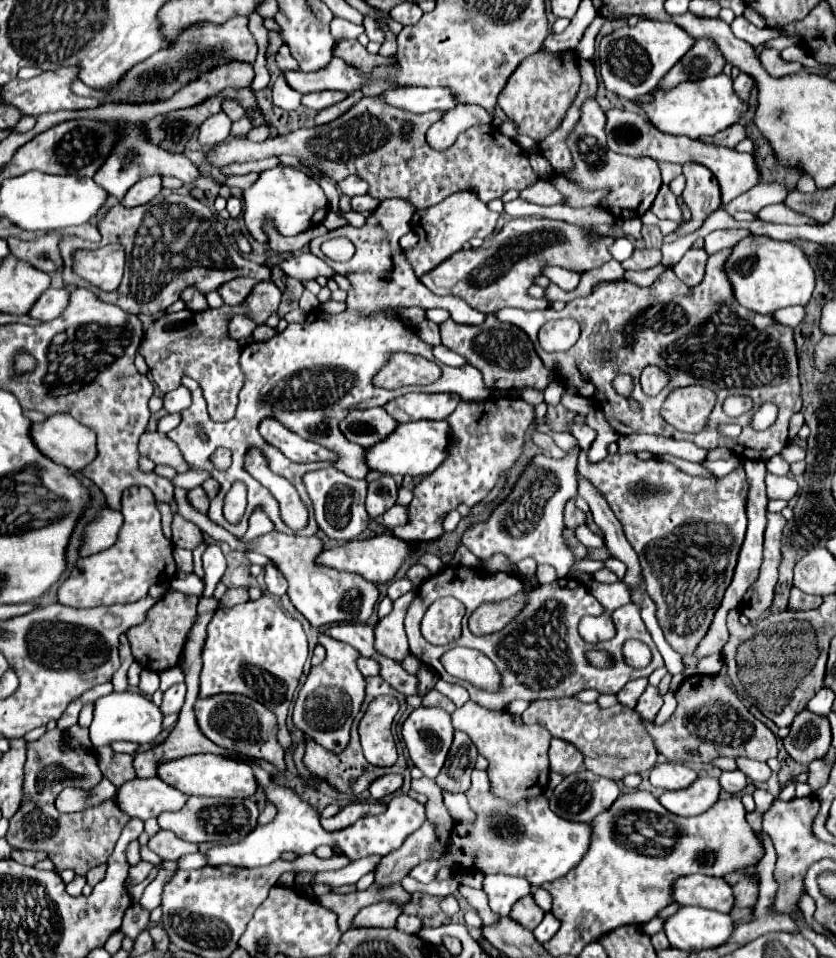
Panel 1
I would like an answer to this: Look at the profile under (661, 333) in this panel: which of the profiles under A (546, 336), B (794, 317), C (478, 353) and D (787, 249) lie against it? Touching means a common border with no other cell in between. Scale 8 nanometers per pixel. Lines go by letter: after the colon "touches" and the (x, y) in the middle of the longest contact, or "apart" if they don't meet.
A: touches (573, 344)
B: touches (781, 322)
C: touches (545, 364)
D: touches (733, 290)

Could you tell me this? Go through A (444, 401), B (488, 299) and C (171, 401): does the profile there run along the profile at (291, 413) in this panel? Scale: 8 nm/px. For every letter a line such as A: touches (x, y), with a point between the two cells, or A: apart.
A: touches (441, 392)
B: touches (451, 295)
C: touches (191, 396)

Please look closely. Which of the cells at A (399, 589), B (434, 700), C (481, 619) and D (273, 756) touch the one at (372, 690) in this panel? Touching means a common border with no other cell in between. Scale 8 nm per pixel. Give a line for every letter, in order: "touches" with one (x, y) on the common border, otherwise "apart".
A: apart
B: apart
C: apart
D: apart

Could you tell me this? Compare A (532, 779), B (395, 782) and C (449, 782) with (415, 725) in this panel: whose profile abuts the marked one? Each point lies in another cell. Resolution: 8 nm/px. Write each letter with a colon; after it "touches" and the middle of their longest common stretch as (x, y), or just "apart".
A: touches (452, 722)
B: apart
C: touches (447, 755)

